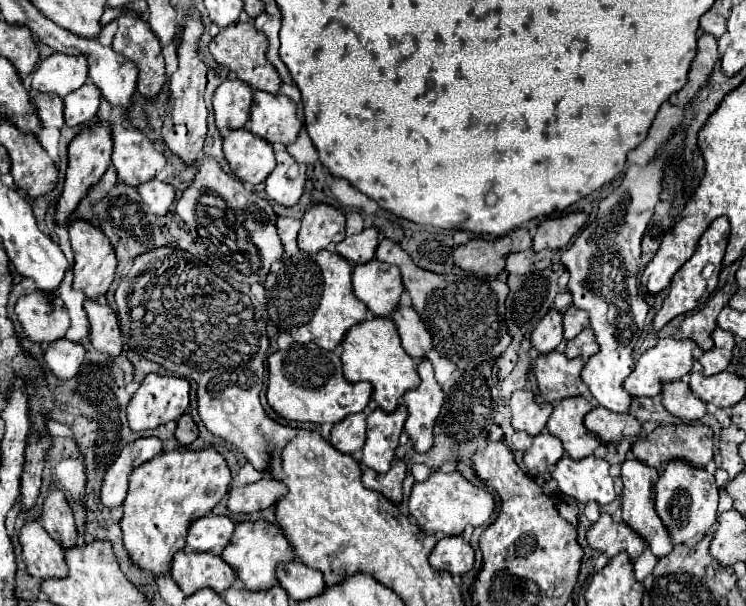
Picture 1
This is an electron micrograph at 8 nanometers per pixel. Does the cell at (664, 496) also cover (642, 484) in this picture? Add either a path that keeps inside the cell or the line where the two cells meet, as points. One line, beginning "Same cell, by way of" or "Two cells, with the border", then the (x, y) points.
Two cells, with the border (660, 472), (659, 480), (654, 488), (655, 509), (660, 520), (663, 522), (664, 528), (667, 528), (668, 536), (670, 536), (674, 546)

